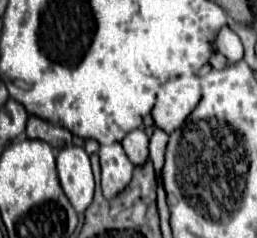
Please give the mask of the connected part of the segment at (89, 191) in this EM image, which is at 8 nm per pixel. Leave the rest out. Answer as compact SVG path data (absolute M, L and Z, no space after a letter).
M79 146L63 148L57 156L57 172L63 192L67 194L75 212L83 214L91 206L95 192L95 178L87 152Z

